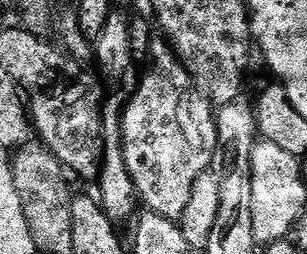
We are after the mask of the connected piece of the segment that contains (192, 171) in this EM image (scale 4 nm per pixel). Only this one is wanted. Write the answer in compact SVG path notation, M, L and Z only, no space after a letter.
M167 52L153 63L152 70L137 83L132 98L123 106L120 115L120 134L124 144L126 171L130 171L130 179L134 179L139 204L147 212L157 213L166 219L179 222L182 211L186 211L190 191L194 189L194 179L211 170L218 143L218 131L216 113L211 100L197 89L191 73L180 62L175 52Z

